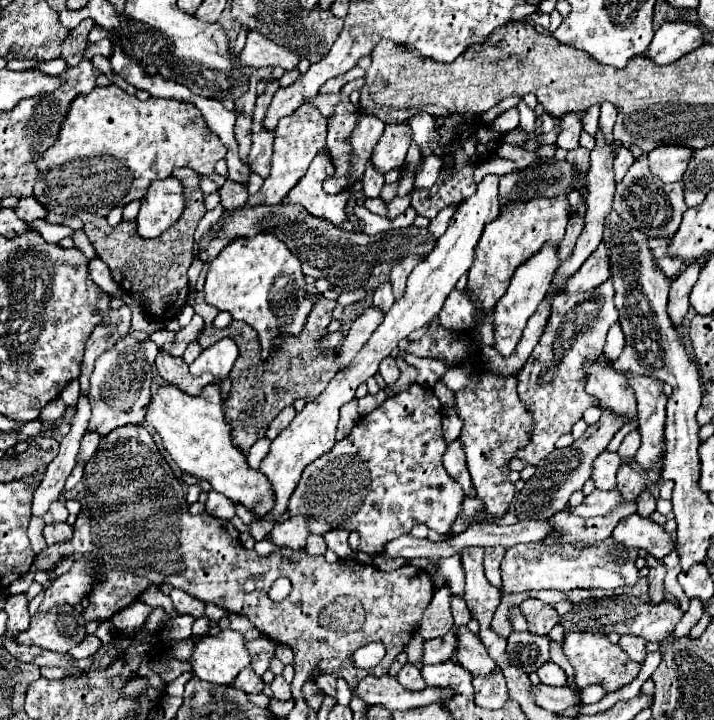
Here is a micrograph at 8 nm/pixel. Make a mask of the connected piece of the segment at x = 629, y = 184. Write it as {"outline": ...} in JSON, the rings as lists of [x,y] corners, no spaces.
{"outline":[[[642,156],[630,166],[624,180],[616,186],[614,210],[624,218],[624,222],[628,222],[632,228],[638,228],[650,238],[672,238],[688,206],[684,202],[684,186],[680,182],[664,184],[662,180],[652,176],[648,170],[648,160],[646,156]]]}

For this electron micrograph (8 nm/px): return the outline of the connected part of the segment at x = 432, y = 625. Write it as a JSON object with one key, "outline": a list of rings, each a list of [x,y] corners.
{"outline":[[[444,584],[436,590],[430,606],[424,612],[424,618],[420,620],[418,626],[418,634],[426,640],[444,636],[446,632],[452,630],[452,610],[450,610],[450,600],[452,600],[452,592],[450,588]]]}

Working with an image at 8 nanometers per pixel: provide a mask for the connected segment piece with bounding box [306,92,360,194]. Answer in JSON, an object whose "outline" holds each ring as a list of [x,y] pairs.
{"outline":[[[342,92],[318,94],[306,104],[314,104],[328,122],[326,144],[334,160],[334,174],[324,180],[324,190],[328,194],[336,194],[350,188],[350,176],[346,176],[346,172],[350,172],[350,136],[360,112]]]}

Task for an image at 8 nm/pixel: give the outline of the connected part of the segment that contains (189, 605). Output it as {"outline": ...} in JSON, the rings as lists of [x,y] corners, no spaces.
{"outline":[[[174,588],[170,592],[170,598],[174,602],[174,608],[180,614],[192,614],[196,618],[200,618],[204,614],[204,602],[194,598],[194,596],[190,596],[190,594],[186,594],[186,592],[182,592],[182,590],[178,590],[178,588]]]}

